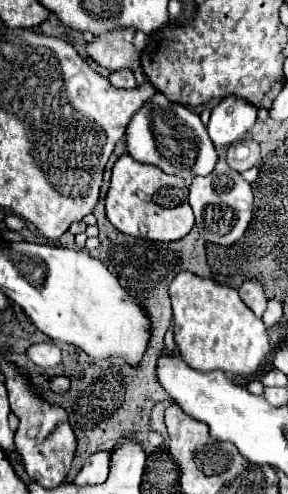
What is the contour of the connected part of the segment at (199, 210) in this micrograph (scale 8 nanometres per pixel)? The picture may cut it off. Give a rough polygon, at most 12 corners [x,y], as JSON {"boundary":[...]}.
{"boundary":[[226,160],[190,184],[206,242],[230,246],[252,220],[252,188]]}

